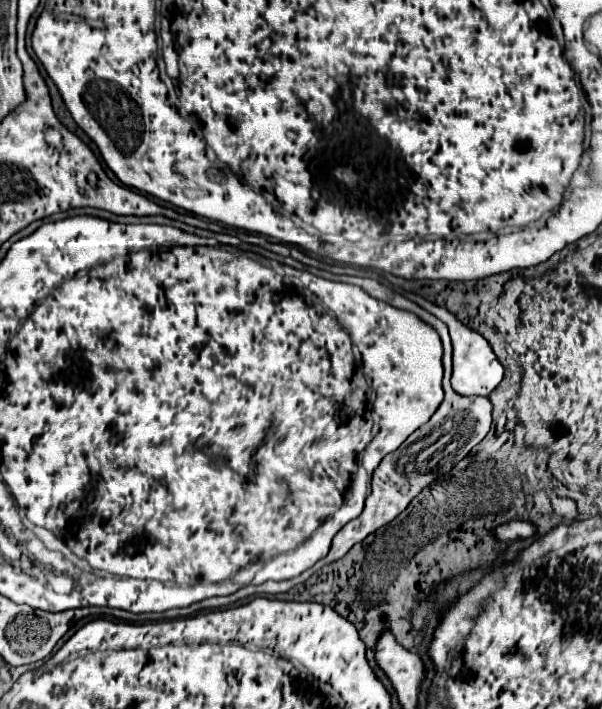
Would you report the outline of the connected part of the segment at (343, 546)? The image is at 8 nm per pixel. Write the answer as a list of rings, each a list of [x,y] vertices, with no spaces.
[[[256,246],[256,252],[268,259],[277,260],[280,263],[284,263],[298,270],[308,269],[312,274],[325,279],[358,285],[358,287],[364,289],[370,297],[374,297],[374,299],[378,299],[378,301],[384,301],[384,303],[390,303],[392,307],[410,311],[410,313],[418,315],[424,323],[432,325],[432,327],[436,329],[436,333],[440,335],[442,343],[444,343],[444,359],[442,359],[442,361],[444,361],[444,379],[442,379],[442,385],[444,385],[444,393],[446,393],[446,395],[444,395],[444,401],[440,403],[440,407],[436,409],[436,413],[430,417],[430,421],[428,421],[424,427],[416,429],[396,451],[388,453],[388,455],[382,459],[382,463],[378,465],[378,469],[376,469],[374,475],[372,475],[372,493],[370,493],[368,499],[366,499],[364,511],[360,513],[360,517],[356,517],[356,521],[346,523],[346,525],[336,533],[336,537],[334,537],[334,541],[332,541],[330,553],[328,553],[324,559],[320,559],[312,569],[308,569],[308,573],[302,573],[300,577],[294,577],[294,579],[282,581],[282,583],[266,581],[266,583],[256,585],[256,587],[254,587],[254,585],[246,585],[246,587],[242,587],[240,591],[236,591],[234,595],[214,597],[214,599],[206,599],[206,601],[202,601],[202,603],[194,603],[194,605],[192,605],[194,613],[196,613],[196,611],[204,611],[204,609],[226,607],[226,605],[232,605],[234,601],[246,599],[246,597],[250,597],[250,595],[262,595],[262,593],[266,593],[266,595],[276,595],[276,593],[286,593],[286,591],[292,589],[294,585],[304,583],[312,573],[316,573],[318,569],[322,569],[324,565],[328,565],[328,563],[332,563],[332,561],[338,561],[338,559],[344,557],[356,543],[360,543],[360,541],[366,539],[370,533],[374,533],[376,529],[380,529],[380,527],[384,527],[388,521],[392,521],[396,515],[400,515],[400,513],[408,507],[408,503],[410,503],[424,487],[428,487],[428,485],[430,485],[432,481],[436,481],[438,477],[446,475],[460,459],[464,459],[464,457],[470,453],[470,449],[472,449],[474,445],[478,445],[478,443],[486,437],[486,433],[490,431],[490,423],[492,423],[492,405],[490,405],[490,401],[488,401],[486,397],[460,397],[460,395],[454,393],[454,389],[450,387],[450,375],[452,375],[452,345],[450,345],[448,327],[446,327],[444,323],[440,323],[436,317],[428,315],[428,311],[420,309],[420,307],[414,305],[412,301],[408,301],[406,297],[402,297],[400,293],[394,293],[392,289],[388,289],[386,285],[382,285],[382,283],[378,283],[378,281],[374,281],[374,279],[350,277],[350,275],[337,275],[326,270],[307,267],[299,261],[292,259],[292,257],[283,257],[258,246]]]

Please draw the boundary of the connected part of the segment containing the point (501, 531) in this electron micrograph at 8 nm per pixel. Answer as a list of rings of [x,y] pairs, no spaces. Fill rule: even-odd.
[[[508,521],[504,525],[498,525],[492,535],[500,541],[516,541],[516,539],[526,539],[536,533],[534,525],[528,525],[524,521]]]

